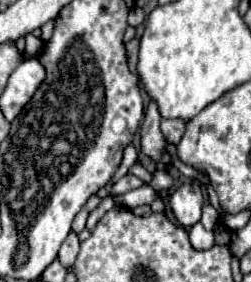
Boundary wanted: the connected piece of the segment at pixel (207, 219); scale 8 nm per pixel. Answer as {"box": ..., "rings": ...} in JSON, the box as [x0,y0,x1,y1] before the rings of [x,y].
{"box":[201,205,219,229],"rings":[[[205,205],[205,207],[203,207],[201,223],[203,223],[205,229],[215,229],[215,227],[219,225],[219,213],[215,211],[215,207],[211,207],[211,205]]]}

